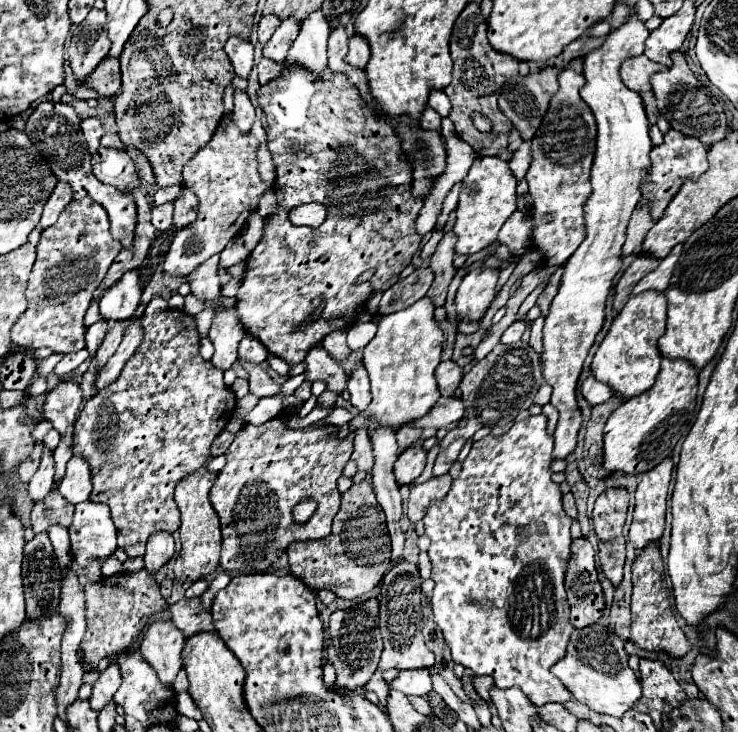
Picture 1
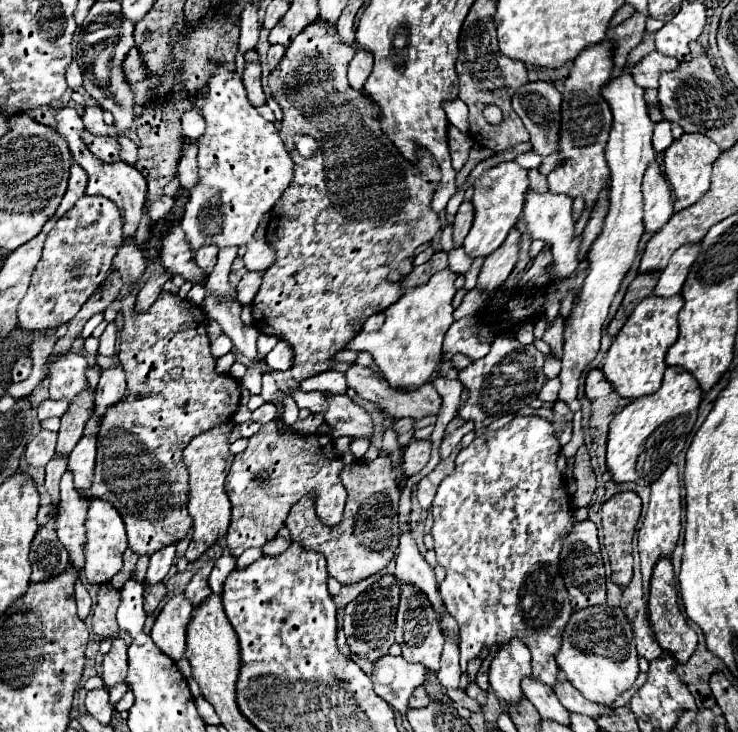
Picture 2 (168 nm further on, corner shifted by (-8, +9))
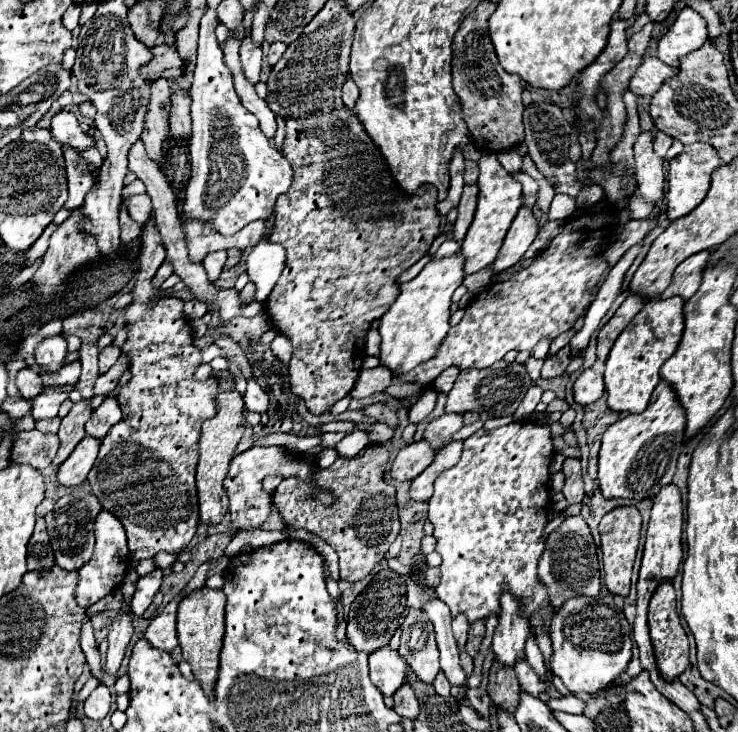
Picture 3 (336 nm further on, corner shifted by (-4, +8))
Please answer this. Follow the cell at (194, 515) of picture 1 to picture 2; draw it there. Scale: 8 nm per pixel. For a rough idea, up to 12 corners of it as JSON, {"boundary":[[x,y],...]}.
{"boundary":[[234,420],[184,450],[198,560],[230,526],[224,480]]}

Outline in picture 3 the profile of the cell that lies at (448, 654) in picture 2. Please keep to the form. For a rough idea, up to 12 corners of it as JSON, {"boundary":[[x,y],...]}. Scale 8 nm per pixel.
{"boundary":[[464,615],[452,619],[458,651],[464,651],[468,621]]}

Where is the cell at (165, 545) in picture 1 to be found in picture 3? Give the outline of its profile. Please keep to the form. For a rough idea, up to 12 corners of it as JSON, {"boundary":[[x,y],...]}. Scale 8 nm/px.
{"boundary":[[162,569],[138,579],[130,603],[142,615],[162,583]]}

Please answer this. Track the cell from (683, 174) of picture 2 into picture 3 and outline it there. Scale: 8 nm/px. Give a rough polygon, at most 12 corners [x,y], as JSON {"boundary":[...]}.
{"boundary":[[708,143],[670,159],[670,221],[702,203],[720,165]]}

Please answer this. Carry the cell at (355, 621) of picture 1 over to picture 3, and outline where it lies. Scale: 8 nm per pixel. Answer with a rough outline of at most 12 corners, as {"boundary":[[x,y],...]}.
{"boundary":[[378,571],[350,605],[348,641],[372,653],[390,643],[406,581]]}

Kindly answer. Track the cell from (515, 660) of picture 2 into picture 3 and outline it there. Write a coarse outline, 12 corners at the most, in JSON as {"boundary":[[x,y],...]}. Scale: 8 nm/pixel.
{"boundary":[[502,593],[494,661],[514,667],[524,659],[530,627],[518,601]]}

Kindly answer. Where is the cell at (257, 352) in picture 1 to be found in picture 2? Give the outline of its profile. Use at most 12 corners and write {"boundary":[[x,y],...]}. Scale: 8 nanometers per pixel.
{"boundary":[[280,340],[266,356],[272,370],[288,370],[294,360],[292,346]]}

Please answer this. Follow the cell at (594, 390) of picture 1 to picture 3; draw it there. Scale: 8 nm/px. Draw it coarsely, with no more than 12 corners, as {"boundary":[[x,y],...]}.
{"boundary":[[586,369],[574,383],[574,401],[590,405],[604,393],[602,375]]}

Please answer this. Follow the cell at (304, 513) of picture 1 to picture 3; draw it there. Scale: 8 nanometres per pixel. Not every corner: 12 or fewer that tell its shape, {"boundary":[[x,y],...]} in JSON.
{"boundary":[[384,445],[338,457],[312,485],[284,479],[274,507],[308,529],[356,583],[400,531],[396,491]]}

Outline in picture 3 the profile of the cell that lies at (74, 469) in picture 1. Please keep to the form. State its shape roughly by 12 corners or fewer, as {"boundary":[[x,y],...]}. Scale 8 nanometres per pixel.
{"boundary":[[84,437],[60,465],[58,481],[76,487],[86,481],[100,441]]}

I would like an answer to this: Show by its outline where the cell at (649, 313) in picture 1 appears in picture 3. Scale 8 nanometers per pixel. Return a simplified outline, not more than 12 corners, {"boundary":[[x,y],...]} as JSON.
{"boundary":[[682,297],[648,301],[604,369],[610,409],[642,413],[684,329]]}

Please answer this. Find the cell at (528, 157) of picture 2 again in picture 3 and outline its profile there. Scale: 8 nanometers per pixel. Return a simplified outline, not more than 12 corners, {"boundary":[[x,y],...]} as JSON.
{"boundary":[[516,149],[500,151],[498,161],[510,173],[520,171]]}

